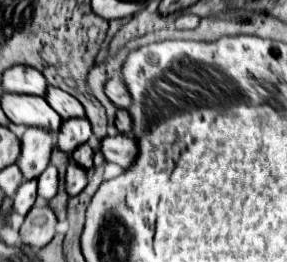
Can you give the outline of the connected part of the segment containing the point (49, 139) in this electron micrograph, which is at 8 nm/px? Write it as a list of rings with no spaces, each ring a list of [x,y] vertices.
[[[29,126],[21,138],[21,156],[17,160],[25,180],[37,178],[49,164],[53,150],[53,132],[45,128]]]

